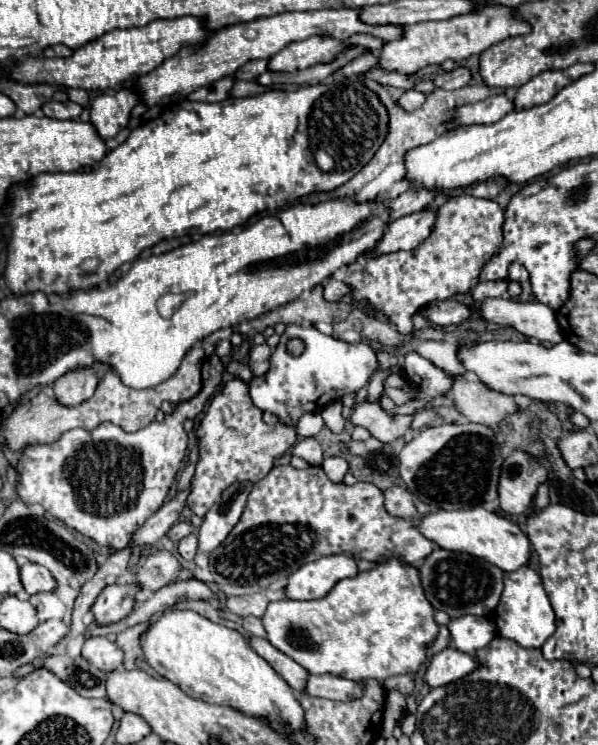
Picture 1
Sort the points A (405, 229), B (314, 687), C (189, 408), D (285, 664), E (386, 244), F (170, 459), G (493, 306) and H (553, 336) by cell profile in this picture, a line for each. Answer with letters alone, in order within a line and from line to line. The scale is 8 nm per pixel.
A E
B
C F
D
G H

